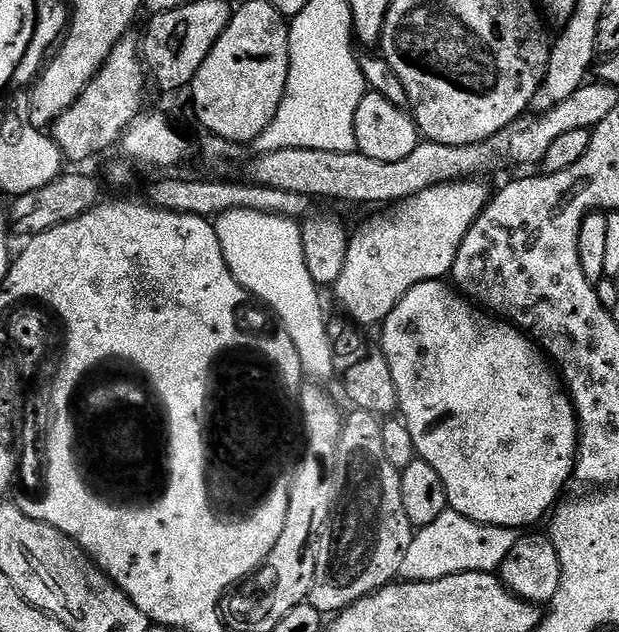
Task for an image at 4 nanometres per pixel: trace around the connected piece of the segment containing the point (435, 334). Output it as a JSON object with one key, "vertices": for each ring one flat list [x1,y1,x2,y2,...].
{"vertices":[[434,279,428,283,419,283,413,289,409,289,409,293,405,293,405,297,393,309,393,313,389,313,389,317,383,320,381,330,383,330,383,344,381,350,385,358,389,361,389,369,393,373,393,385,397,389,397,397,399,398,398,410,401,412,401,418,406,423,407,428,411,430,413,437,413,445,415,446,415,454,418,458,424,459,429,465,433,465,435,470,441,477,441,481,445,484,445,493,447,494,447,506,450,510,461,513,461,517,469,517,469,521,477,521,481,525,489,525,490,527,514,527,516,529,531,529,534,523,539,523,545,516,560,502,563,490,567,487,567,482,572,482,575,473,575,455,579,452,579,418,575,416,575,406,571,403,571,397,567,394,564,384,561,382,560,376,553,370,552,364,545,358,544,352,528,336,524,335,518,327,496,317,494,314,488,313,486,310,480,309,470,298,464,297,454,286,448,285,446,282]]}

